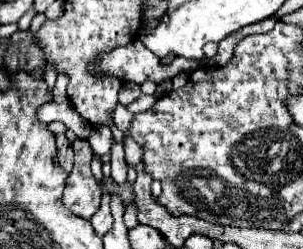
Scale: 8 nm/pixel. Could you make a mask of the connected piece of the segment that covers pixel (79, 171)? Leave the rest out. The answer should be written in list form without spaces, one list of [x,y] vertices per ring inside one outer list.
[[[75,140],[75,166],[67,178],[63,204],[77,216],[91,220],[91,216],[99,210],[101,202],[101,184],[95,180],[89,164],[91,164],[91,148],[87,140]]]

